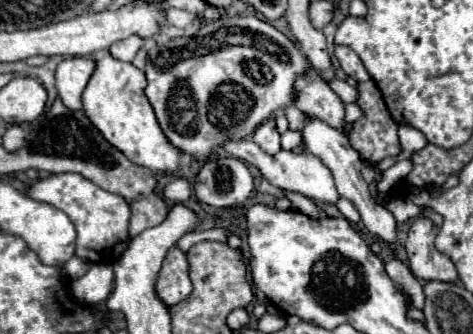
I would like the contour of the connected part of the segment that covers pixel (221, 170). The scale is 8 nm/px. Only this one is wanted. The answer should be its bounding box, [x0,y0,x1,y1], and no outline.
[196,159,252,209]

